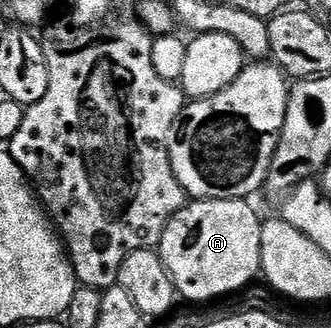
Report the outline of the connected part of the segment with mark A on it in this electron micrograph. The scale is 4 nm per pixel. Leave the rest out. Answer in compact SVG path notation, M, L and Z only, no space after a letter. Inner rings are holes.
M197 199L185 205L185 207L164 226L164 232L160 238L158 254L160 260L166 265L166 269L174 281L181 300L189 299L192 303L204 303L207 299L218 298L219 295L232 295L235 291L242 290L255 275L259 276L261 274L260 254L262 253L262 229L260 228L260 224L262 219L261 216L256 216L256 211L250 204L251 202L249 202L248 199Z

